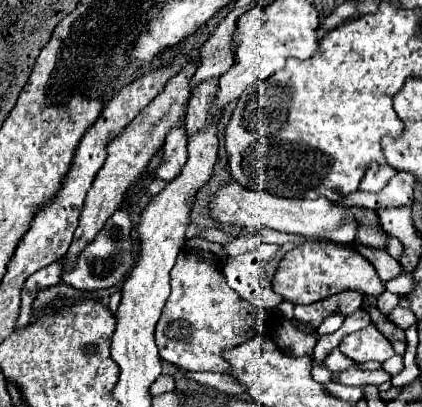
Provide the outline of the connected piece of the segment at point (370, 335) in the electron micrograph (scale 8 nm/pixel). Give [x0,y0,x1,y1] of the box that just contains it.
[339,322,395,362]

